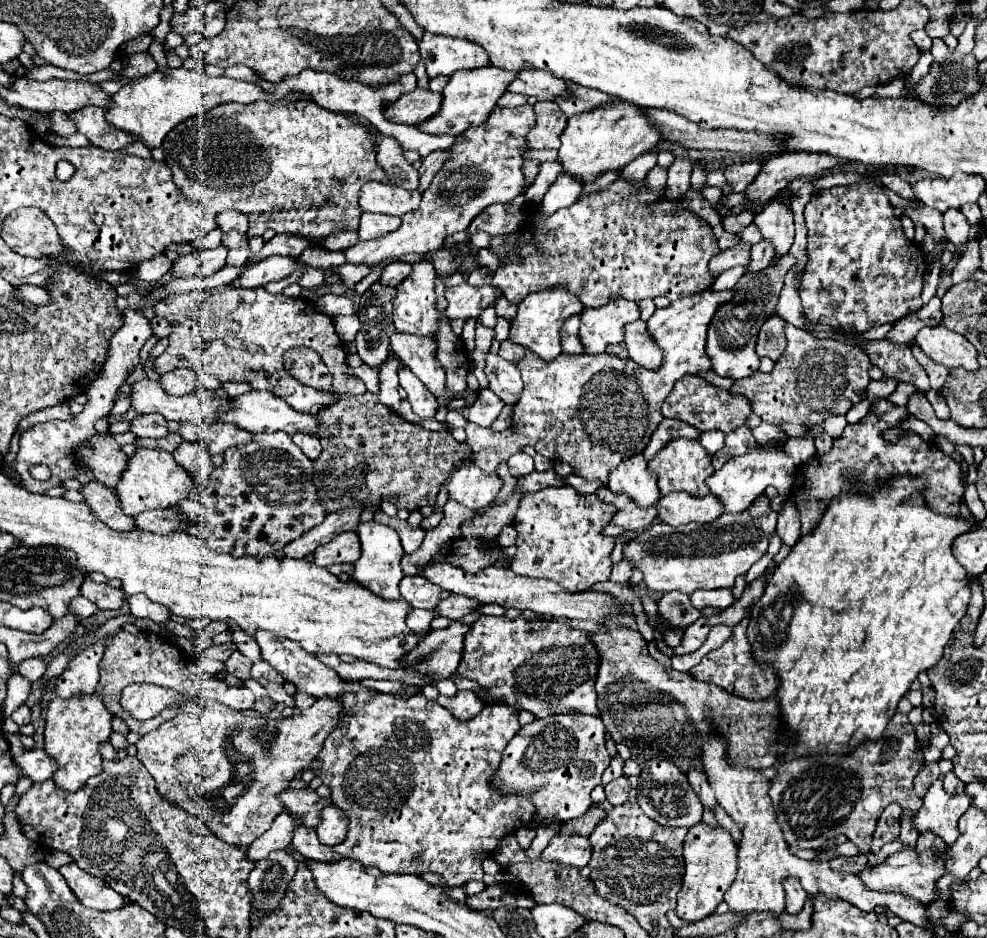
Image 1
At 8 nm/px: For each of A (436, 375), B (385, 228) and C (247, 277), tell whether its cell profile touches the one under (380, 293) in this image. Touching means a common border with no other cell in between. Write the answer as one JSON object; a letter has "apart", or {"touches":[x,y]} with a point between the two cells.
{"A":{"touches":[390,341]},"B":"apart","C":"apart"}

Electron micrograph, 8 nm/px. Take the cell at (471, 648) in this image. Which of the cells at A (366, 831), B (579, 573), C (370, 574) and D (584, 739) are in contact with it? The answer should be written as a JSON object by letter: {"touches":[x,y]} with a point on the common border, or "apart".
{"A":{"touches":[510,705]},"B":"apart","C":"apart","D":{"touches":[568,712]}}

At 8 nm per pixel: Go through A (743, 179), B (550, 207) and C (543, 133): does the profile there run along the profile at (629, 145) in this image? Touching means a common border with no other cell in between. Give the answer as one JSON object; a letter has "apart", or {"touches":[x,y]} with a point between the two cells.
{"A":"apart","B":{"touches":[575,177]},"C":{"touches":[561,134]}}

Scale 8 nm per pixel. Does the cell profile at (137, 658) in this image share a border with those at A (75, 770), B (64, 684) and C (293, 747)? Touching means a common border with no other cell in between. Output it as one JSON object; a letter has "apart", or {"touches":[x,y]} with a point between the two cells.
{"A":{"touches":[103,702]},"B":{"touches":[99,662]},"C":{"touches":[215,700]}}

